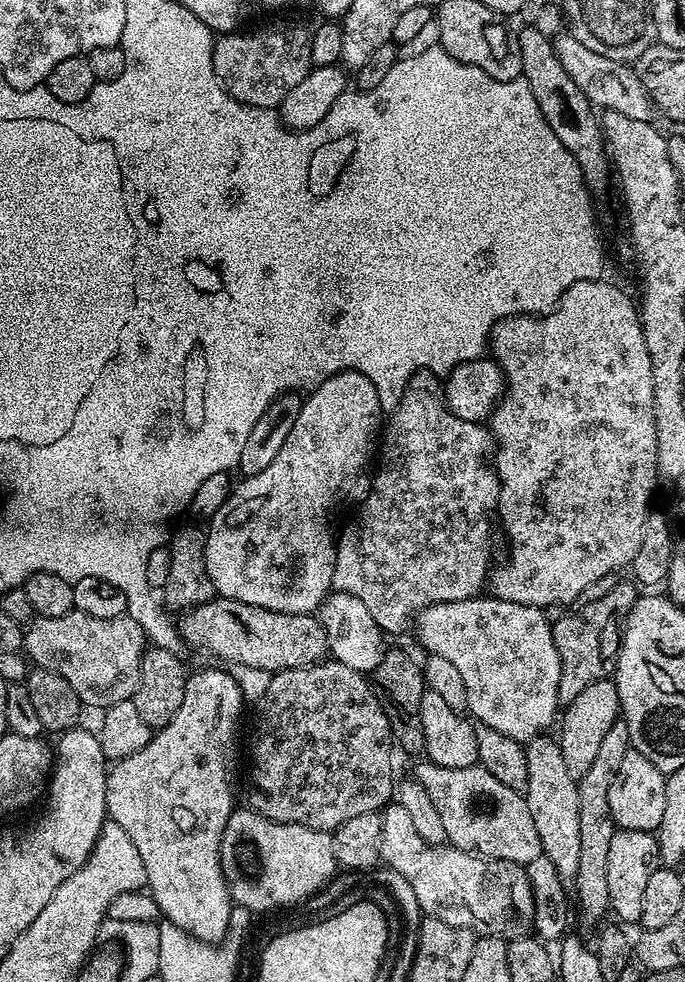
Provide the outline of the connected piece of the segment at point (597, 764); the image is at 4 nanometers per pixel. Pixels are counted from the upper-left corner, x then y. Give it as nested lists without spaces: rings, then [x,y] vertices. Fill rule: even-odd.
[[[623,718],[610,726],[606,739],[598,750],[590,770],[579,777],[577,783],[579,805],[579,859],[574,873],[576,896],[574,892],[574,908],[580,911],[580,920],[584,924],[596,924],[605,915],[609,915],[608,891],[606,883],[606,865],[610,859],[610,838],[614,838],[617,826],[610,814],[610,782],[614,782],[614,774],[618,766],[622,766],[622,758],[630,751],[628,727]]]

